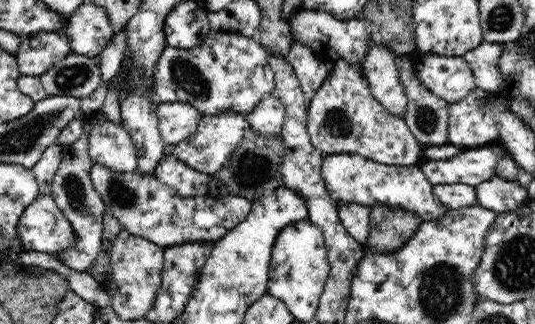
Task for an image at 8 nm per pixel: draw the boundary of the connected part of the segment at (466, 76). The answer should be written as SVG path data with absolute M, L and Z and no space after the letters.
M415 49L410 53L417 68L417 78L450 104L462 100L477 88L470 65L461 57L427 55Z

